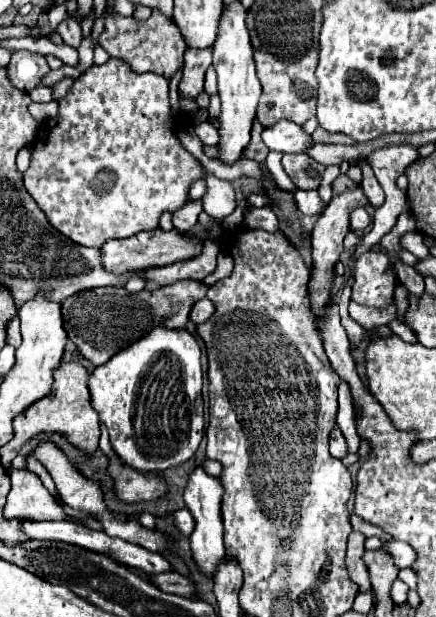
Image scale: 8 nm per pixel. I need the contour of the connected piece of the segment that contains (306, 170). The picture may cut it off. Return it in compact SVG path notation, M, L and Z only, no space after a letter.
M287 154L283 156L283 168L293 180L293 184L301 190L319 188L325 166L309 158L307 154Z

